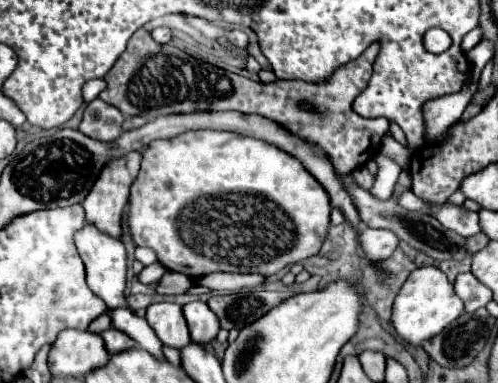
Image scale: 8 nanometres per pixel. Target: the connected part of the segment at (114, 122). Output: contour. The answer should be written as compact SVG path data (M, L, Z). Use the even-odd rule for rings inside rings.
M95 99L87 105L79 131L99 141L115 141L121 135L123 121L123 113L117 107Z

